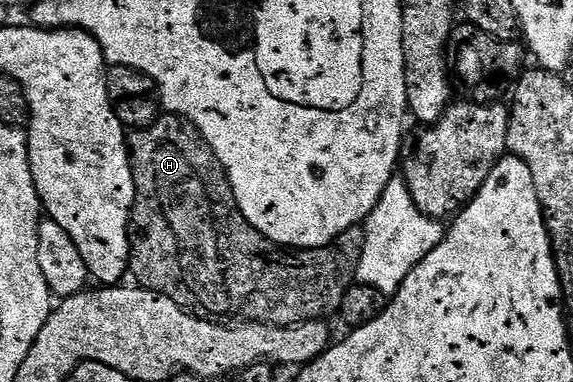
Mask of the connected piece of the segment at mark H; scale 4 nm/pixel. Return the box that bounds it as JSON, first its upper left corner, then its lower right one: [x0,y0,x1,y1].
[127,113,364,326]

